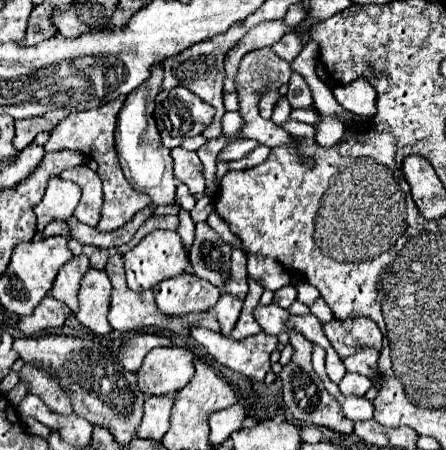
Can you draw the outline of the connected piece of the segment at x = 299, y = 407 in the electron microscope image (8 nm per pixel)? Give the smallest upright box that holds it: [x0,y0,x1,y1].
[279,334,353,434]

